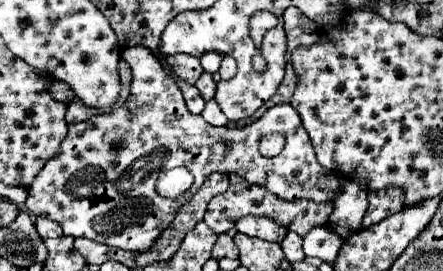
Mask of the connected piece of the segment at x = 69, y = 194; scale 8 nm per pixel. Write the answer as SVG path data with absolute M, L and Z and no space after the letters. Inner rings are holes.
M142 46L126 48L122 52L122 58L132 68L132 88L130 88L128 100L120 108L116 108L108 114L92 116L86 122L68 124L68 134L60 146L58 156L54 154L46 162L46 166L38 172L36 180L32 182L32 186L28 190L26 208L32 214L58 222L66 236L72 236L72 238L82 236L82 238L90 238L90 240L96 240L100 244L116 246L122 250L142 252L154 244L158 234L174 220L174 214L194 196L194 192L202 186L202 182L212 172L222 172L222 174L238 172L242 178L250 180L252 184L264 186L270 192L274 192L276 196L282 196L282 200L306 198L306 200L314 200L314 202L332 202L334 206L332 206L328 226L344 240L350 238L354 232L362 230L362 216L368 210L366 192L360 188L360 184L356 180L352 180L348 176L338 178L336 172L330 172L330 170L320 166L320 162L316 160L312 142L302 126L302 120L290 104L276 104L276 106L268 108L260 120L256 120L254 124L244 126L244 128L214 128L214 126L206 124L206 120L202 120L202 116L194 116L188 112L178 84L174 82L174 78L170 74L166 74L166 70L162 68L162 64L154 52L150 52L148 48L142 48ZM272 132L284 134L286 146L276 158L262 158L258 154L258 142L262 136L272 134ZM176 166L186 166L194 174L192 188L186 194L178 196L176 200L158 196L154 192L158 172L168 170L168 168L176 168Z

